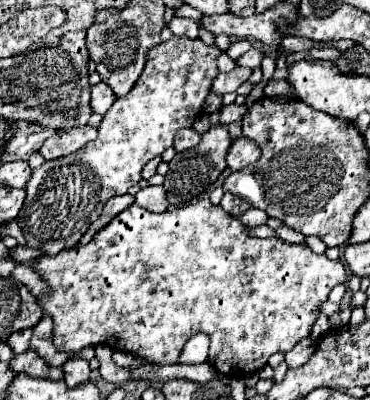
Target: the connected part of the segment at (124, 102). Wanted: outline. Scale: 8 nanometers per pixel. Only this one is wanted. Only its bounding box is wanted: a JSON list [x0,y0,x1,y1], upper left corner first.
[16,35,222,255]

